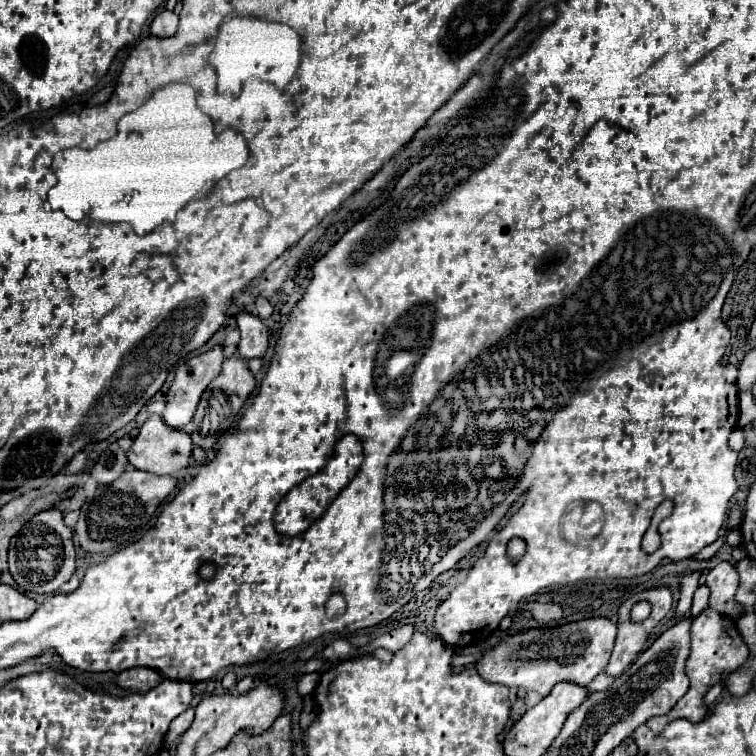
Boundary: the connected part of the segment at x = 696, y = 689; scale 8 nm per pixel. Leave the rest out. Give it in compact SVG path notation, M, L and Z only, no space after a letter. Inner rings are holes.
M706 609L704 615L698 615L692 619L690 625L690 655L686 659L686 675L690 677L690 689L688 693L678 701L678 705L666 715L666 717L652 717L650 721L646 721L646 725L654 731L654 733L662 733L664 727L676 719L676 717L688 717L688 719L702 719L706 715L706 707L702 703L704 693L718 685L724 683L728 679L728 675L732 673L732 669L740 669L748 659L748 647L742 641L734 621L718 611Z

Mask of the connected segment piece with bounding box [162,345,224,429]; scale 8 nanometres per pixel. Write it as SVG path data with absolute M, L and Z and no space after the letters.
M216 345L210 351L190 357L176 371L174 383L168 391L168 405L162 419L172 429L182 429L194 417L196 405L204 393L204 389L214 381L220 373L224 361L224 347Z

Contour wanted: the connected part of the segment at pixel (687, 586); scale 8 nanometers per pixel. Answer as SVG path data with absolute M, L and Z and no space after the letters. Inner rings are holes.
M694 571L690 575L686 575L682 581L680 581L680 599L678 599L678 605L676 605L676 615L678 617L684 617L688 611L690 611L690 605L692 605L692 595L698 587L698 579L700 579L702 571Z

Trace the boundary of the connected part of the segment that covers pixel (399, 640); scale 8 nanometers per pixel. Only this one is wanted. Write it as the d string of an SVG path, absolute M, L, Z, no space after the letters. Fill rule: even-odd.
M412 623L400 625L398 629L394 629L394 631L390 631L390 633L384 633L382 637L374 639L372 643L368 643L368 645L362 647L362 649L364 649L364 651L372 651L372 649L376 649L376 647L384 647L384 649L388 649L388 651L394 653L394 651L402 649L402 647L410 641L412 633L414 633L414 625L412 625Z

